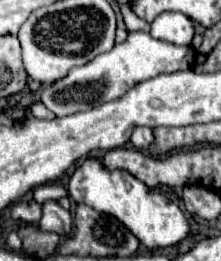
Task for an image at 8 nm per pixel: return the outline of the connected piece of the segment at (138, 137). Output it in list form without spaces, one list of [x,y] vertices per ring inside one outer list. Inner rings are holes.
[[[139,126],[139,128],[133,130],[131,144],[133,144],[135,148],[139,148],[139,150],[147,150],[147,148],[153,144],[153,140],[155,140],[155,134],[153,134],[153,130],[147,128],[147,126]]]

